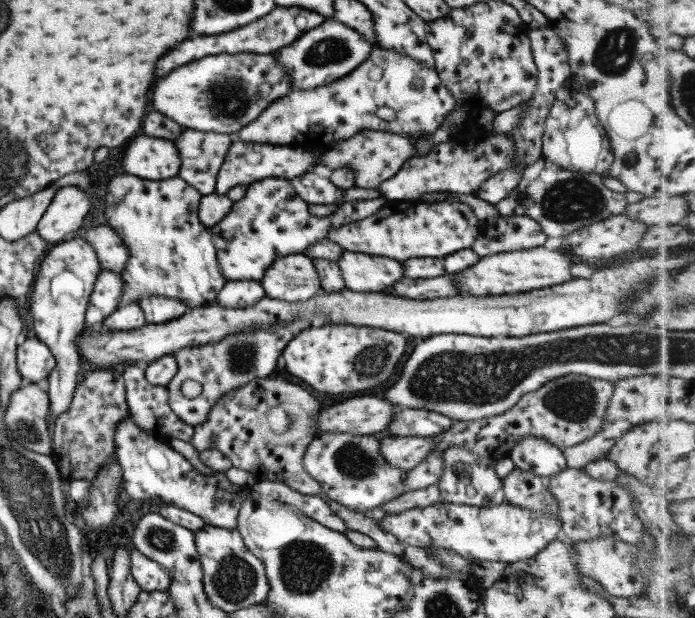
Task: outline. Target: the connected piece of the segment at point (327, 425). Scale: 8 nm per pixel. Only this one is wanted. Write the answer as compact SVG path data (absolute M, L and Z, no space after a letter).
M352 398L330 408L322 406L318 410L318 430L320 434L349 432L373 435L390 426L397 410L398 407L382 398Z

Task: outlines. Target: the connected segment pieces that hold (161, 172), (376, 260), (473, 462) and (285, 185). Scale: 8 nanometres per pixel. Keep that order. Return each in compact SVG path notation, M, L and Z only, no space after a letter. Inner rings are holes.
M148 136L134 138L124 150L124 170L143 180L169 180L179 177L182 159L170 140Z
M344 251L337 263L345 287L354 292L382 291L404 277L402 262L384 256Z
M450 446L442 452L442 476L438 482L440 500L446 503L470 505L473 507L490 507L504 503L504 484L494 470L494 465L466 448Z
M272 178L263 179L248 185L248 190L242 200L233 201L232 210L224 216L218 224L209 228L212 242L216 247L216 258L222 275L226 280L257 280L261 281L264 273L272 266L272 263L280 257L288 255L302 254L312 244L316 244L322 239L328 239L330 228L340 228L352 222L359 222L368 216L378 212L380 207L388 203L388 200L380 198L364 199L356 201L343 201L338 205L338 209L328 216L313 216L308 211L308 204L298 196L291 182L287 179Z

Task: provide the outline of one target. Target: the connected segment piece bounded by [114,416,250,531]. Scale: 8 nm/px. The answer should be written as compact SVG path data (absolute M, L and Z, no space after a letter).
M130 416L116 426L114 444L118 463L122 466L123 487L130 497L142 501L160 498L167 506L192 512L206 525L230 531L237 529L240 507L250 487L234 484L223 472L202 474L181 453L136 426Z

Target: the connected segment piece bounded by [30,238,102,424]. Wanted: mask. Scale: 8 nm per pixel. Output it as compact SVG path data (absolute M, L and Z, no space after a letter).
M82 238L55 244L38 268L34 290L30 296L30 312L34 317L32 326L35 336L46 344L56 360L52 373L48 375L47 393L50 399L48 419L52 424L60 413L70 407L76 390L76 378L82 368L78 340L86 329L85 314L89 298L102 268L96 251Z

